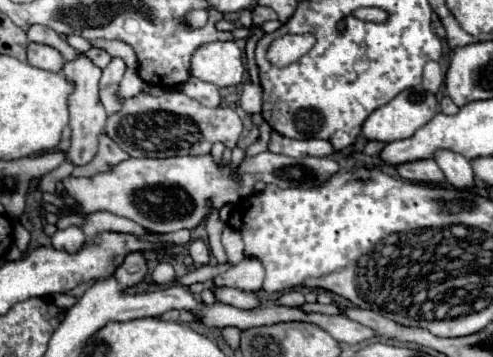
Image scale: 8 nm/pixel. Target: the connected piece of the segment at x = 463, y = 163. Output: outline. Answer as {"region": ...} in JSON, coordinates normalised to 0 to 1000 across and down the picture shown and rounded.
{"region":[[[892,420],[880,437],[884,459],[897,471],[905,504],[921,527],[961,527],[961,476],[953,471],[953,454],[925,426],[913,420]]]}

